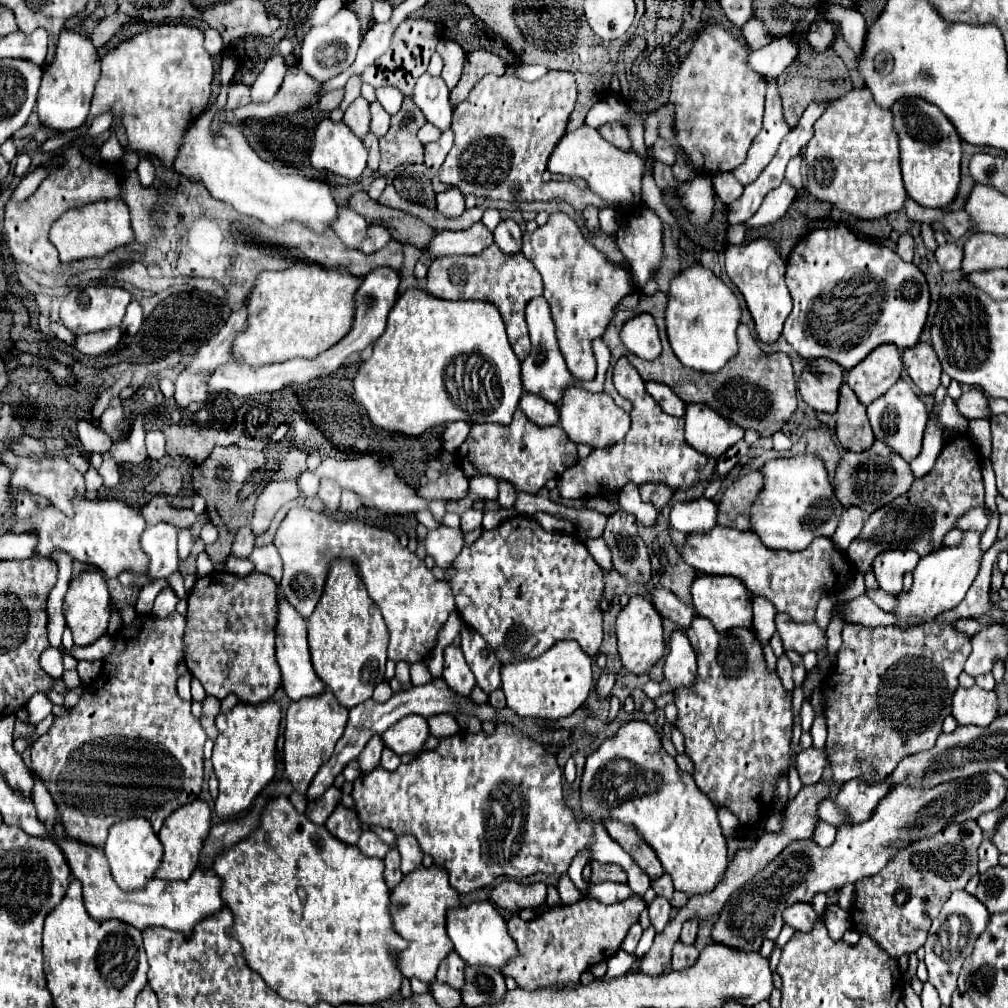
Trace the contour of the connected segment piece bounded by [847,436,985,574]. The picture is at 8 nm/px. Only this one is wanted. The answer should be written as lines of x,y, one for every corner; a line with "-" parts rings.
961,436
945,444
941,450
933,470
923,478
917,478
909,492
897,496
877,512
873,512
857,540
847,550
849,560
853,560
853,568
861,574
871,572
875,556
887,550
915,550
921,556
939,550
943,536
955,528
955,520
963,516
967,510
985,506
983,504
983,478
981,478
981,464
977,462
975,454
961,454

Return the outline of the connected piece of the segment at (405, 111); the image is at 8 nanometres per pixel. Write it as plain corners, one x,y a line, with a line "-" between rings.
411,100
391,116
389,132
379,140
381,164
379,172
387,174
403,164
423,164
423,146
419,144
417,130
425,124
425,116

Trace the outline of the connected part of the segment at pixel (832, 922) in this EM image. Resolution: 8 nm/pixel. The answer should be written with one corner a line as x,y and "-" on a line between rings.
829,906
827,908
827,932
833,942
839,942
845,934
845,930
851,928
851,916
847,910
839,906

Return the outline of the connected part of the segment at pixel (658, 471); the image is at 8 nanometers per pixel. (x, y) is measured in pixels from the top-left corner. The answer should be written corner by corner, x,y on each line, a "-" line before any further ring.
619,358
613,368
613,382
617,392
633,404
631,410
631,430
625,440
609,446
593,450
587,458
577,460
575,466
567,468
561,478
557,478
557,488
561,498
577,500
587,496
607,494
613,488
623,488
629,480
635,484
645,482
663,482
675,488
687,488
693,482
709,480
715,472
713,460
705,454
691,448
683,438
683,418
673,418
661,410
661,406
645,392
645,382
637,374
637,370
629,364
629,360

